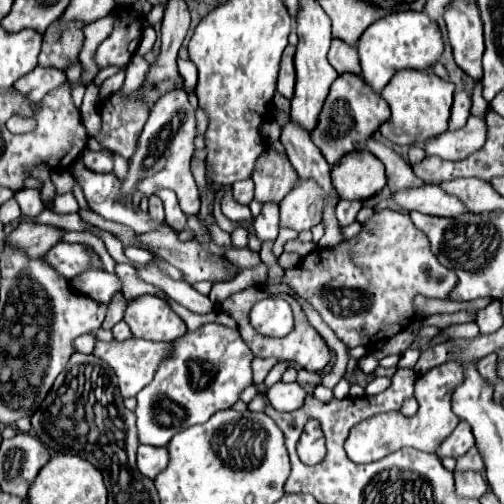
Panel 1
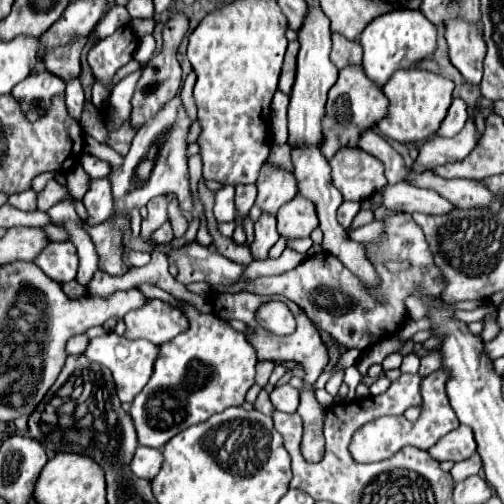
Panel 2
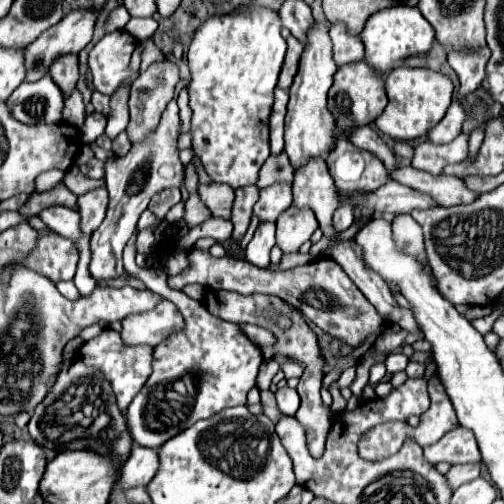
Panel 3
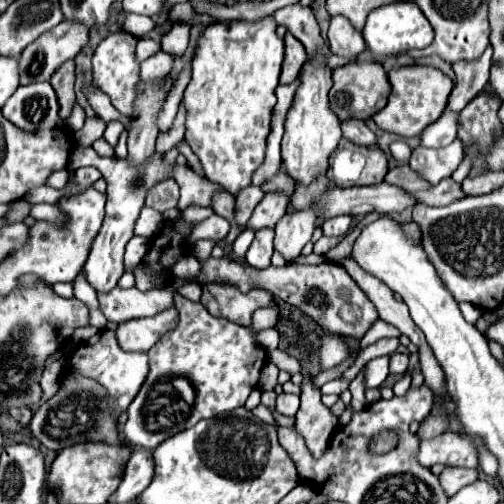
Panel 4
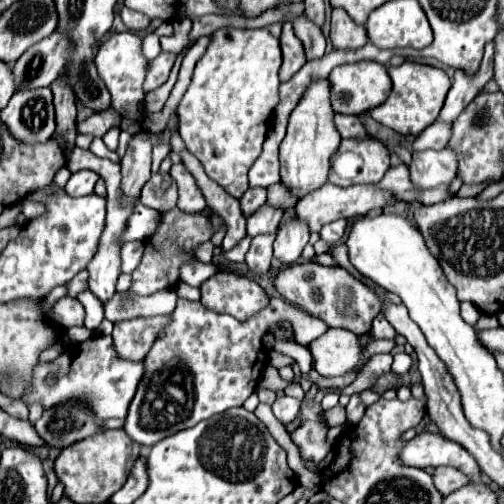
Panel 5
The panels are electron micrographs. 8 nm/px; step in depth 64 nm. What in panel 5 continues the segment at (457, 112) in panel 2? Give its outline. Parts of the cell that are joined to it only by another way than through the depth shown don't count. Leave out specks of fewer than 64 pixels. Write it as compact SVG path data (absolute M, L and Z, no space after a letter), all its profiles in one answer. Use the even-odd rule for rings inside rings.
M436 120L434 124L430 124L430 126L414 140L412 148L414 148L414 150L428 150L428 148L440 150L440 148L444 148L444 146L448 144L450 136L452 136L452 126L446 124L446 122L442 122L442 120Z

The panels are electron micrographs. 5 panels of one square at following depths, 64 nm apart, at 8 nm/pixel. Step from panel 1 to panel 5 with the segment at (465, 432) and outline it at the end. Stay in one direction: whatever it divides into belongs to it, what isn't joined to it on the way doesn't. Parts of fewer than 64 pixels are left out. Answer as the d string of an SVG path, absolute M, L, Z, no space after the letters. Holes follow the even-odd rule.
M418 434L412 438L402 454L400 460L406 466L416 468L436 468L436 466L454 466L460 468L466 476L472 476L480 484L480 468L472 454L466 452L458 442L452 442L440 434Z

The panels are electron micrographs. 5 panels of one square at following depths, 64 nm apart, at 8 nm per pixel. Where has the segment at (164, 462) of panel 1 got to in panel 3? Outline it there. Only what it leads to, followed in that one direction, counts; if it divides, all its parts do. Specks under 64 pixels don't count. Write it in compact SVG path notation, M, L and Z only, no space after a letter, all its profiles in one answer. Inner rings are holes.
M136 444L132 448L128 462L124 464L122 484L124 484L124 488L144 486L154 478L156 472L158 472L158 452Z

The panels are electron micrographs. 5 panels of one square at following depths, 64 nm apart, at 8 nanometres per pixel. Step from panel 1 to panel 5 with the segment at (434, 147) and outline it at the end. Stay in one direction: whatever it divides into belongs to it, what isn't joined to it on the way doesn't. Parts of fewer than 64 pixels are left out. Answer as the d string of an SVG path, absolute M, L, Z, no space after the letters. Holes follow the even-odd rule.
M452 148L412 152L410 174L416 188L436 188L442 182L452 182L456 172L458 162Z

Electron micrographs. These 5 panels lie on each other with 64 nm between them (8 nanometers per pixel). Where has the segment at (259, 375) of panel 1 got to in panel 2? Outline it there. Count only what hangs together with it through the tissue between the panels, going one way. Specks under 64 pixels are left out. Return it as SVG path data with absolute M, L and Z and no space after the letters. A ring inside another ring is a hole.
M260 360L260 362L256 364L256 384L258 384L260 388L264 388L264 386L268 384L268 378L270 378L274 366L276 366L276 364L270 362L270 360Z

